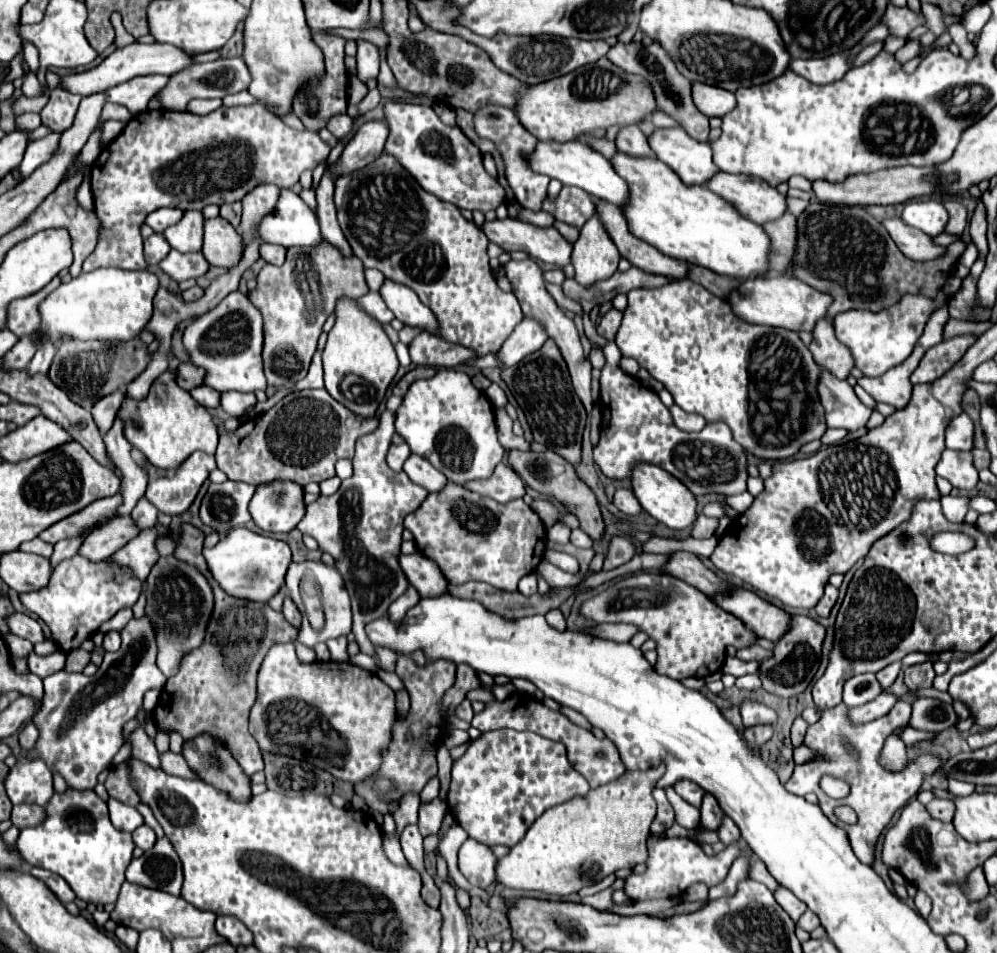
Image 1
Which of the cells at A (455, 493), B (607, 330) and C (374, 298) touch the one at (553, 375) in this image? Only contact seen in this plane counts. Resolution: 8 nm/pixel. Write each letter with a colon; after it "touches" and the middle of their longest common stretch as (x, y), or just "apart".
A: apart
B: apart
C: apart

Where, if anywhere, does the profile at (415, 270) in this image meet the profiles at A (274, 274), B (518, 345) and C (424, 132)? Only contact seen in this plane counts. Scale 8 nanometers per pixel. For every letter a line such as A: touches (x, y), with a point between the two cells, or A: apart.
A: touches (360, 259)
B: touches (510, 335)
C: touches (418, 182)

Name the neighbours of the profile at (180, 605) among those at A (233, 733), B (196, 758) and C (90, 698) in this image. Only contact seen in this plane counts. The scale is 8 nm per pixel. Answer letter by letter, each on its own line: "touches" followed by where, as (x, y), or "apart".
A: touches (212, 610)
B: apart
C: touches (156, 647)

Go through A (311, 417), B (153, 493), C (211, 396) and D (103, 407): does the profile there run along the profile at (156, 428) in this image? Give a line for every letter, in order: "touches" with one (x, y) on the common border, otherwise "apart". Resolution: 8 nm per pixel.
A: touches (217, 443)
B: touches (190, 455)
C: touches (197, 401)
D: touches (120, 405)

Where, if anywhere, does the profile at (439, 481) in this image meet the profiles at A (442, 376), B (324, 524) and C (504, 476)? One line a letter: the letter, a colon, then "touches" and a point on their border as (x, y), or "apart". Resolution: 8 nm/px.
A: touches (432, 464)
B: touches (414, 482)
C: apart

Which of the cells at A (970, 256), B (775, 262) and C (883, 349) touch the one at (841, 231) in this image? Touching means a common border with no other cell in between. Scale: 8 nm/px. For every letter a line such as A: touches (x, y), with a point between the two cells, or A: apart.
A: touches (961, 253)
B: touches (794, 245)
C: touches (897, 301)

